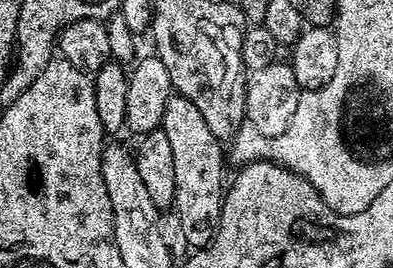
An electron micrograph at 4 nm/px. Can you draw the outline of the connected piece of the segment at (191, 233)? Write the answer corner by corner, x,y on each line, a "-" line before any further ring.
173,93
171,100
166,104
163,127
166,136
170,139
170,149
174,152
174,211
180,217
180,230
184,233
186,241
192,248
203,248
216,237
216,231
220,229
220,209
224,206
226,193
226,178
224,182
224,158
226,162
226,150
222,147
221,139
210,132
202,112
198,112
195,104
190,104
178,93

